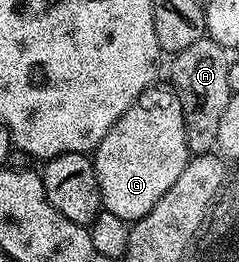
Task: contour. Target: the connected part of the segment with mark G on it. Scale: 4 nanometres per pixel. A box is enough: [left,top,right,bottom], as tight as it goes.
[93,83,189,223]

